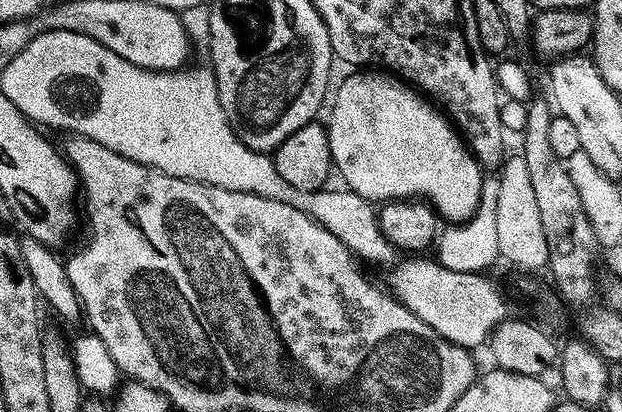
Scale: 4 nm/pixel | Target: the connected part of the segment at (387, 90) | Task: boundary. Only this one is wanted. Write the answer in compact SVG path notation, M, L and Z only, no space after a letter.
M351 71L351 74L339 85L339 98L336 99L335 106L331 109L331 122L326 122L325 128L331 147L331 159L334 168L337 173L343 176L342 184L351 192L367 198L372 203L386 203L396 199L422 199L434 205L435 212L439 214L440 218L451 223L470 221L471 216L477 211L477 207L481 203L485 180L484 166L480 165L458 128L449 120L446 112L440 111L422 92L416 91L410 84L400 80L398 76L387 71Z

